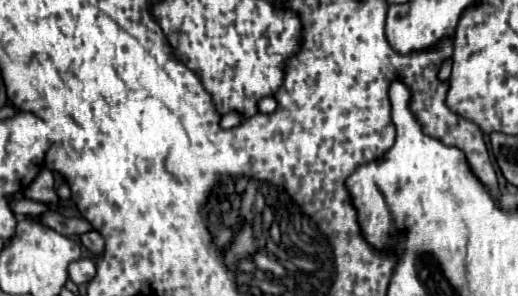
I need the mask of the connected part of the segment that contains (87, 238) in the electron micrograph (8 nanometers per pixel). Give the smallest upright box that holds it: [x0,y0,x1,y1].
[80,232,104,256]

